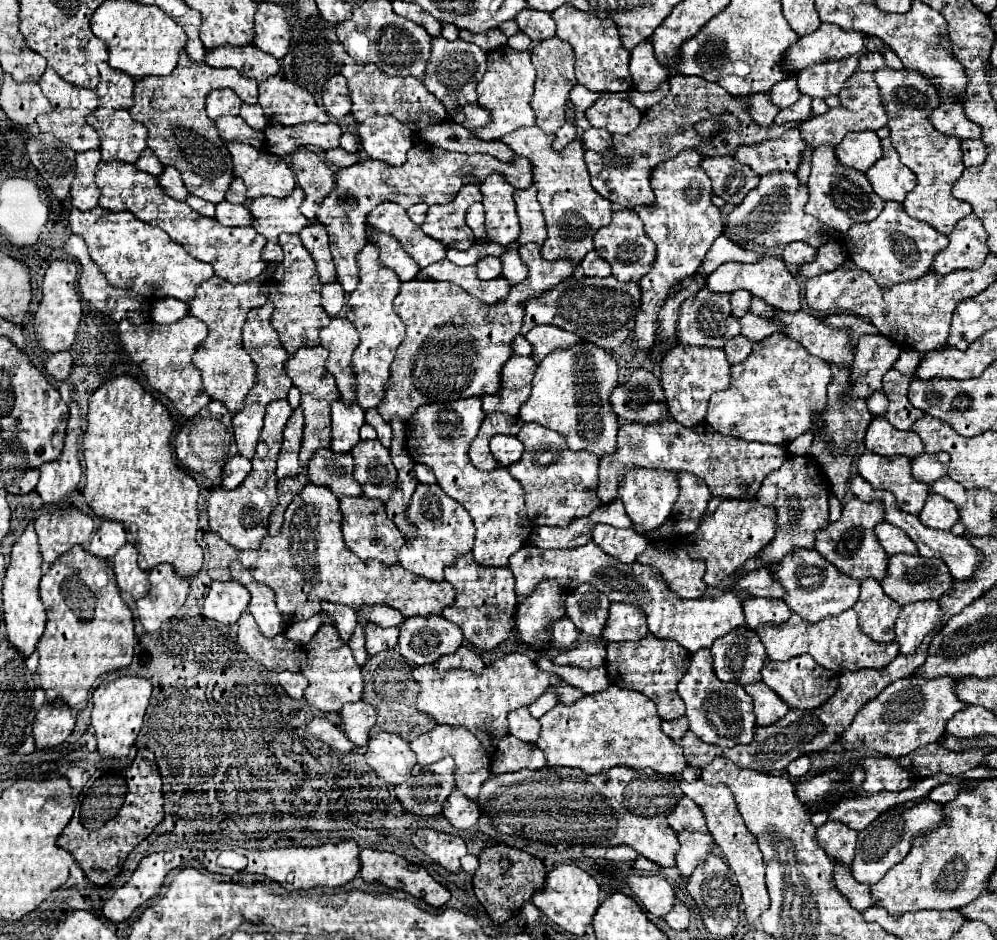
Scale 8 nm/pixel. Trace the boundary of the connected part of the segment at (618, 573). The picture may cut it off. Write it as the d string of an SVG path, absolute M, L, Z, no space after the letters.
M589 542L573 550L543 550L543 548L521 548L509 558L509 568L515 576L517 596L527 596L535 590L541 580L555 578L565 592L573 592L579 584L593 584L597 590L607 594L609 602L625 602L641 608L647 616L647 628L659 640L675 640L687 652L695 654L701 648L711 648L711 644L735 628L749 628L743 616L741 600L735 592L725 592L717 596L701 596L697 600L687 600L671 592L661 572L653 566L639 562L621 564Z

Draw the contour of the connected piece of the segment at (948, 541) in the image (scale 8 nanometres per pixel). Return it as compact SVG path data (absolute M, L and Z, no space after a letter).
M855 474L853 480L851 480L851 492L853 492L855 498L859 498L859 500L863 500L863 502L873 502L873 500L875 500L875 502L881 502L881 504L885 506L885 522L889 522L889 524L901 528L903 532L907 532L907 536L915 542L915 546L917 546L917 550L919 550L919 554L921 554L923 558L941 558L941 560L947 564L949 572L951 572L957 580L965 580L965 578L969 578L969 574L973 574L975 564L977 564L977 560L979 560L981 554L979 554L963 536L955 536L955 534L951 534L951 532L943 532L943 530L925 528L925 526L919 522L917 516L907 514L907 512L903 512L901 508L897 508L895 496L893 496L891 492L873 490L871 484L869 484L865 478L861 478L859 474Z

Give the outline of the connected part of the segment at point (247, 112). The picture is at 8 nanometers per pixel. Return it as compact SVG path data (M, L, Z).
M243 104L239 116L255 130L265 130L265 126L267 126L267 118L259 104Z

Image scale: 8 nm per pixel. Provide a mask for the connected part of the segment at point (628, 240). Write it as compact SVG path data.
M625 210L615 212L611 224L601 228L593 236L593 242L595 242L597 254L611 264L613 276L621 282L629 282L629 280L639 282L653 266L653 260L655 260L653 240L649 240L649 236L645 236L645 230L643 230L643 224L641 224L641 218L637 216L637 212L625 212Z

